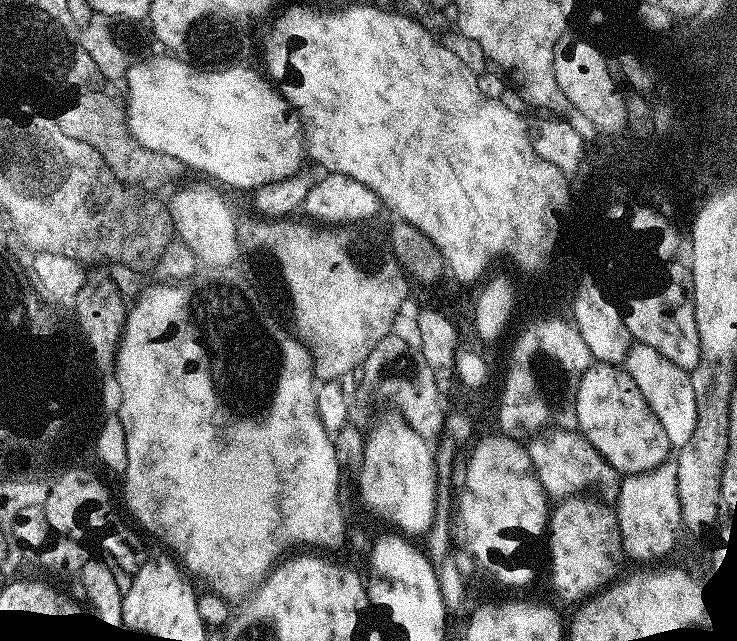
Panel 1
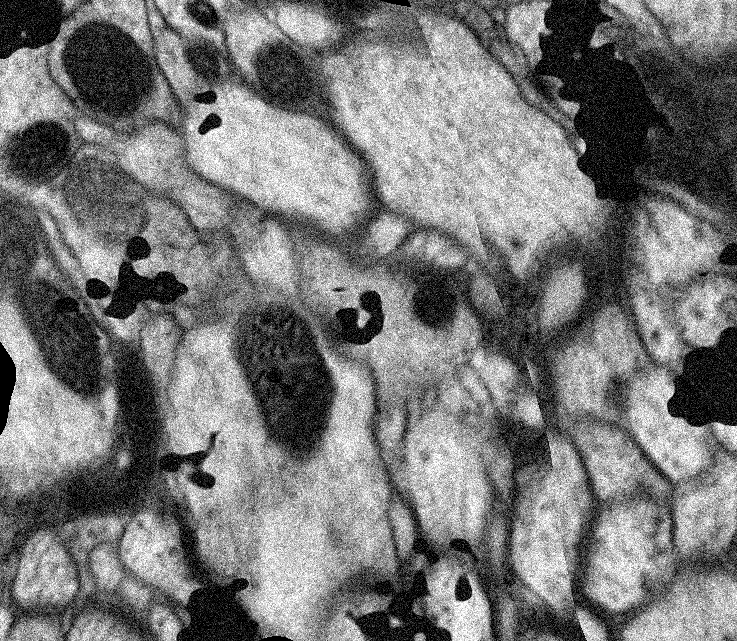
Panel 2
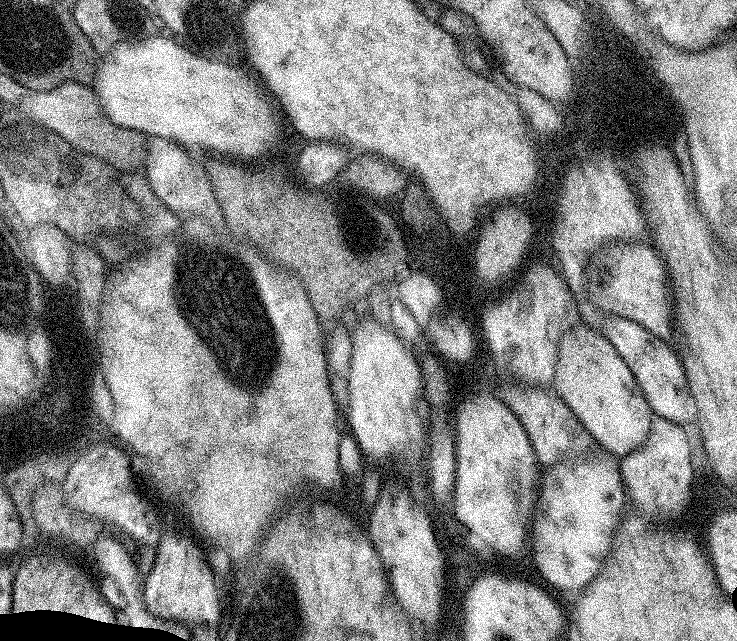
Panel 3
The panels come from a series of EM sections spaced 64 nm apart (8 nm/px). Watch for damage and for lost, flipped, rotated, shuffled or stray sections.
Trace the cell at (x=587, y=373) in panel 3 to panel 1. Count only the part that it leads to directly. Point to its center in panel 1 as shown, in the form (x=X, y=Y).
(x=612, y=413)

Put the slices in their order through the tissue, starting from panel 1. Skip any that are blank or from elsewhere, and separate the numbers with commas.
1, 2, 3

